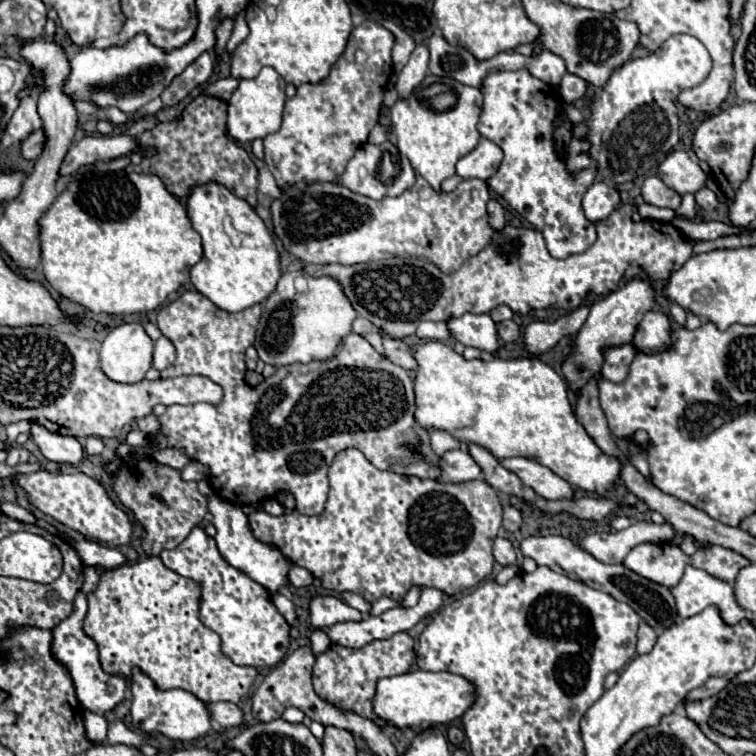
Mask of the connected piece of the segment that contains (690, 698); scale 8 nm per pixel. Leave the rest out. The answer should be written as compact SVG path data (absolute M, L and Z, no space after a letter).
M710 678L704 686L700 686L700 688L692 690L692 692L688 692L688 696L684 698L684 702L682 702L682 704L686 704L686 702L694 702L694 700L710 698L710 696L718 694L726 684L728 684L728 678Z

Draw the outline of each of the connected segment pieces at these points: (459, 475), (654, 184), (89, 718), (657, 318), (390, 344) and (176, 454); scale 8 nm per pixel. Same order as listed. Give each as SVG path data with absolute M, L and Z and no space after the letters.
M448 450L440 456L440 482L468 482L468 480L484 480L480 466L472 460L468 452Z
M648 176L642 184L642 198L644 202L652 204L652 206L658 206L658 208L672 208L676 210L682 202L682 198L670 190L658 176Z
M84 712L84 728L86 728L86 736L92 744L102 744L106 742L106 732L108 732L108 724L106 720L102 720L104 716L94 714L94 712Z
M646 312L634 334L634 348L650 354L670 346L670 318L662 312Z
M382 336L382 346L384 346L384 358L390 360L396 366L402 366L404 370L414 370L416 368L416 360L412 358L410 346L404 340L398 338L390 338L390 336Z
M164 448L164 450L156 450L154 452L154 458L158 464L164 464L164 466L170 466L174 470L182 470L190 460L188 456L178 450L178 448Z

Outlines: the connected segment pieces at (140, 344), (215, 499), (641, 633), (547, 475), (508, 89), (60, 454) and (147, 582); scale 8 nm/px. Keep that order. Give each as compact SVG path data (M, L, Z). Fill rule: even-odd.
M122 324L102 342L100 364L104 374L114 382L140 382L152 366L154 342L142 324Z
M212 492L212 494L208 494L208 512L212 514L212 524L218 530L218 534L216 534L218 550L228 564L232 564L234 568L248 574L254 582L262 584L270 594L278 592L280 586L288 584L286 574L290 568L290 560L278 548L268 546L252 536L252 530L248 528L248 518L240 506L236 506L236 504L232 504Z
M642 622L638 630L638 654L650 652L652 644L656 644L656 632L646 622Z
M504 458L500 464L508 468L510 472L516 472L520 476L524 486L530 486L538 496L548 498L548 500L560 500L560 498L572 498L574 492L570 484L556 476L550 468L528 460L528 458Z
M528 70L488 74L480 90L484 94L484 106L478 132L504 150L504 160L488 180L488 186L542 232L546 248L554 258L588 250L596 240L596 226L586 220L580 202L586 188L594 182L596 170L588 168L578 176L570 176L564 160L556 156L552 140L560 102L556 90L530 76Z
M32 424L30 432L34 432L34 440L40 446L42 454L52 462L82 464L84 460L88 460L88 456L84 454L80 442L72 436L60 436L60 434L48 432L40 424Z
M158 556L102 572L96 590L88 594L88 612L82 626L84 632L98 644L102 670L108 674L130 676L132 668L138 666L160 690L182 688L196 694L204 702L240 702L240 698L248 694L256 678L256 670L252 666L238 666L222 654L218 634L206 628L198 618L200 596L200 584L172 572Z

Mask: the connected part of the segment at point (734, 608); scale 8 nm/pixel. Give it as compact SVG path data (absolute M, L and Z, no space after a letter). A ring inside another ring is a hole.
M694 566L686 568L680 584L672 588L672 594L676 598L680 618L692 618L708 606L716 606L724 624L728 626L734 626L740 620L748 618L746 610L736 604L732 586L728 582L718 580Z

